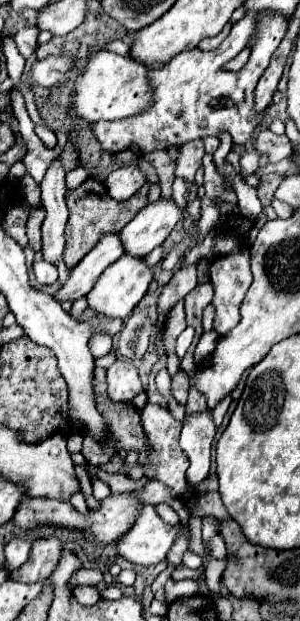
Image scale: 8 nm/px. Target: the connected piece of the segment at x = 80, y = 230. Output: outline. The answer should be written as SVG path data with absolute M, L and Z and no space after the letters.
M88 177L88 181L84 181L82 185L78 185L72 191L68 191L66 205L70 211L70 217L66 223L66 251L64 251L66 267L74 269L78 265L78 261L96 245L96 241L104 233L120 231L124 225L128 225L128 221L132 221L132 217L136 217L136 213L148 203L148 189L150 189L150 183L142 185L142 189L138 193L134 193L128 201L120 203L108 195L106 185L102 185L100 181L92 181L92 177Z

